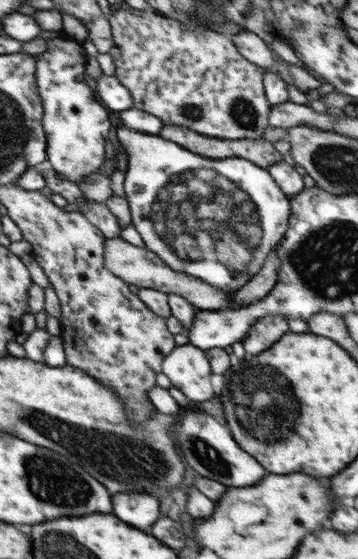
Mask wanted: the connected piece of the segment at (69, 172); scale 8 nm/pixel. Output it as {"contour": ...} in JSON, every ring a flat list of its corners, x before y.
{"contour":[[47,39,47,49,37,54,35,82,43,109,41,128,45,133,46,160,57,178,81,182,103,162,103,142,109,134,109,118,99,106,89,86,79,78,83,74,83,50,76,40]]}

